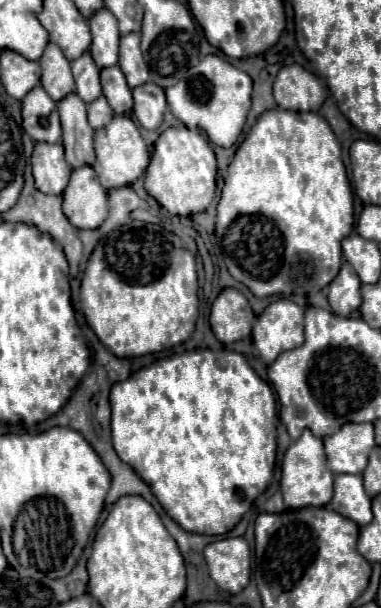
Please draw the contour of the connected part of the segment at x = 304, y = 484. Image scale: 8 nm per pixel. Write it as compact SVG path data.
M309 429L287 449L281 465L281 493L285 507L303 509L303 507L325 507L333 495L333 473L327 467L327 457L323 451L323 439L315 437Z

